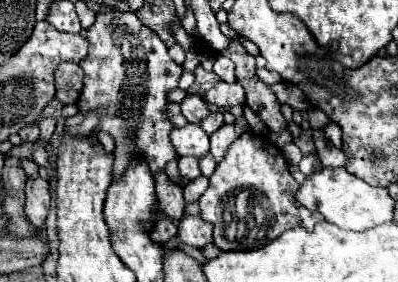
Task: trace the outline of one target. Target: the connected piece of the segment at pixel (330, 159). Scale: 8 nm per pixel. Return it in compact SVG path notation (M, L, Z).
M314 130L314 146L316 146L316 154L318 154L322 166L332 166L332 168L344 166L346 154L340 148L328 146L324 130Z

